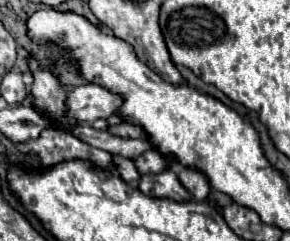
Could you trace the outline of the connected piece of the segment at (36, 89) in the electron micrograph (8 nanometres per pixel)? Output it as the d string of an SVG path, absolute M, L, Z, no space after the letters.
M30 60L30 68L34 72L34 84L30 86L30 92L34 96L36 108L46 112L50 118L58 118L60 114L66 112L66 106L64 106L66 90L36 60Z

